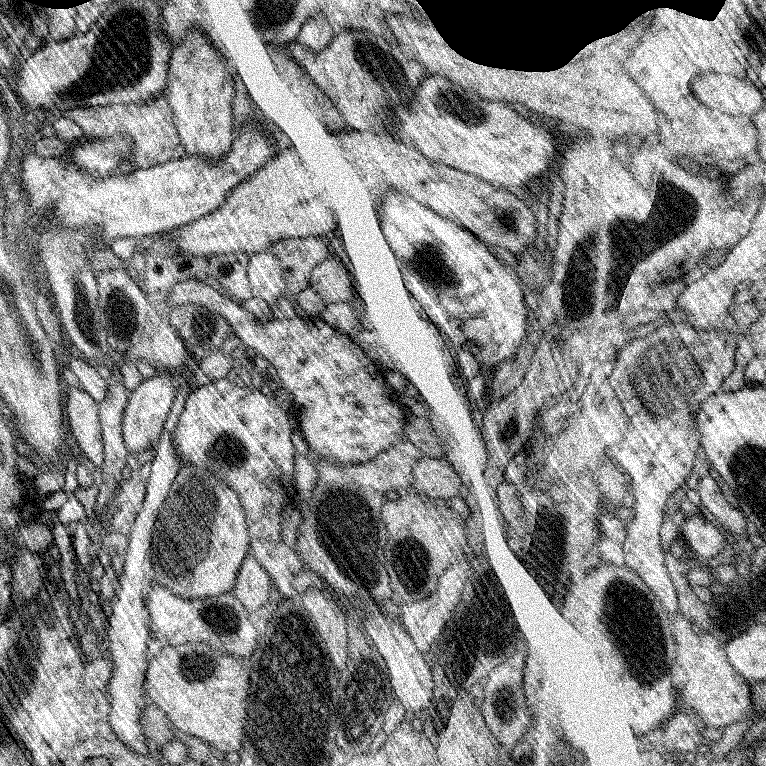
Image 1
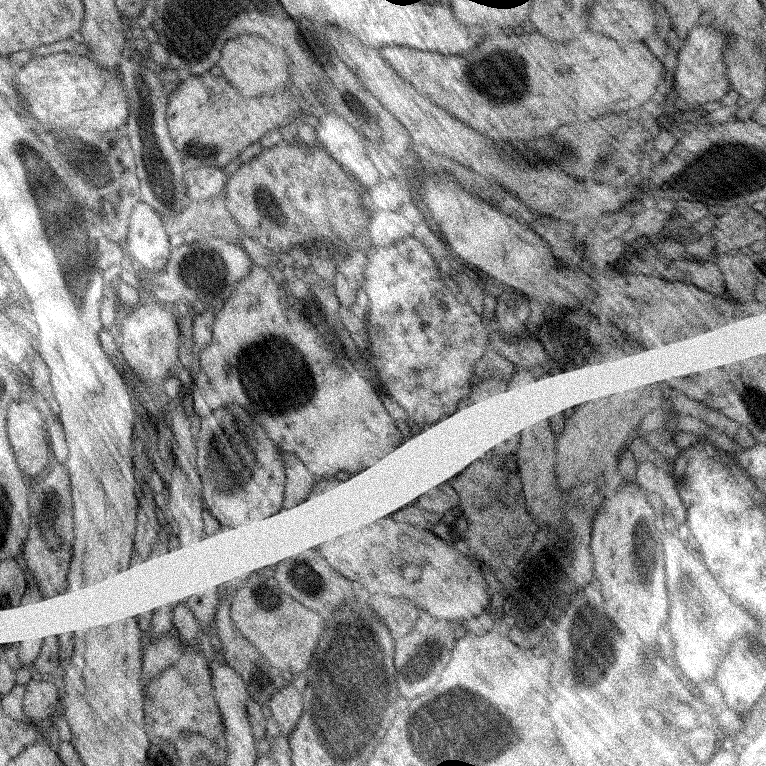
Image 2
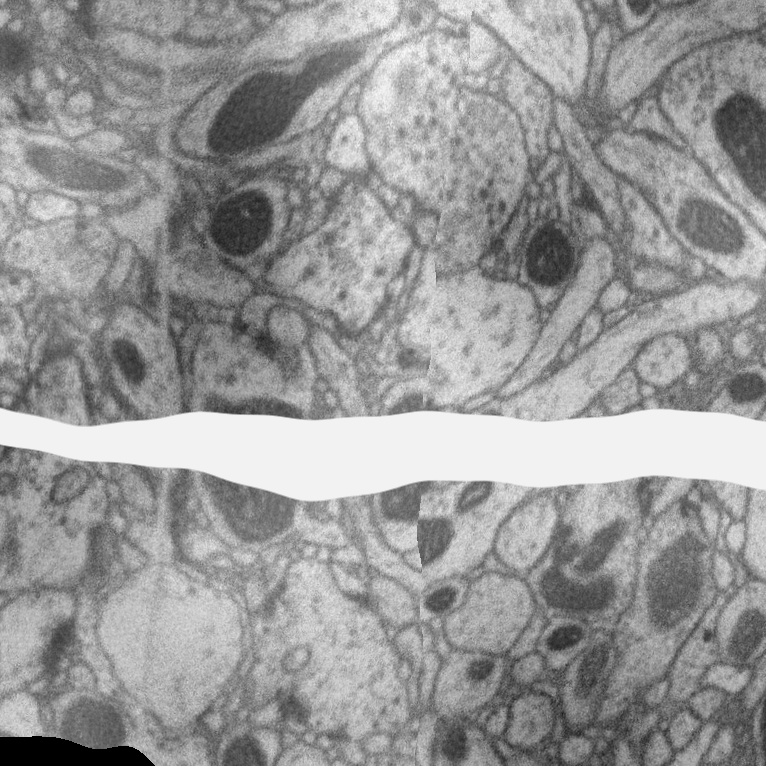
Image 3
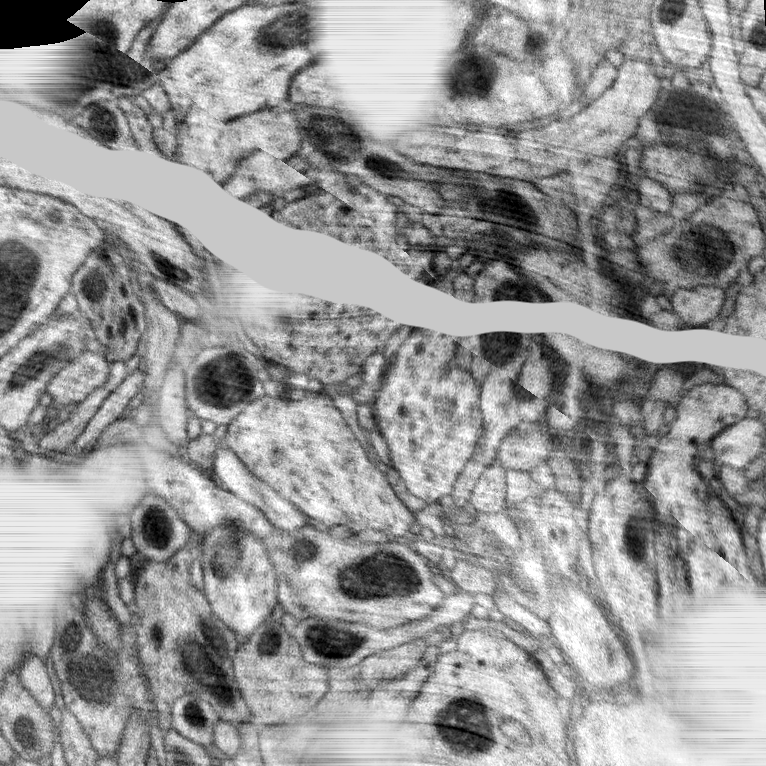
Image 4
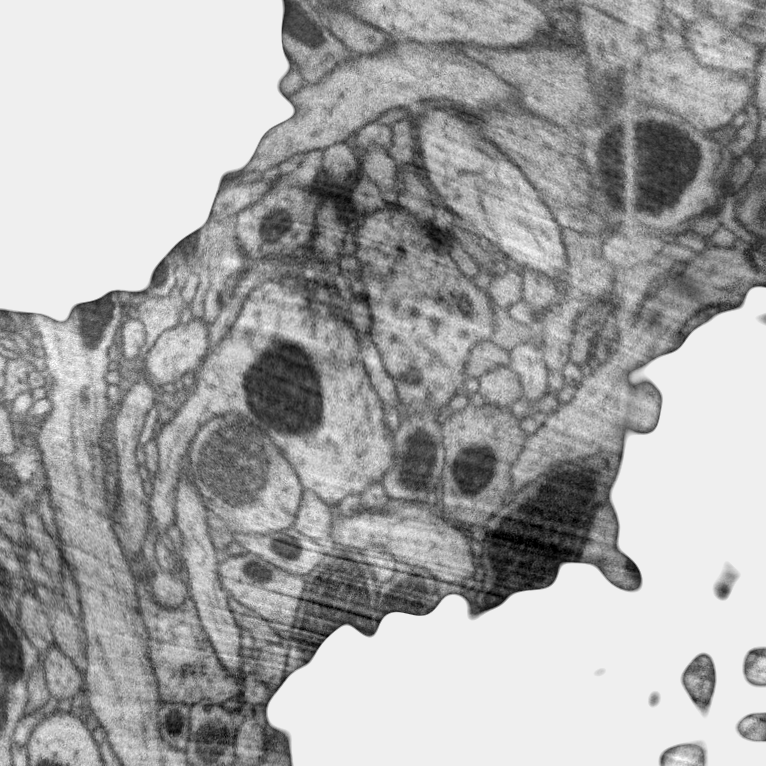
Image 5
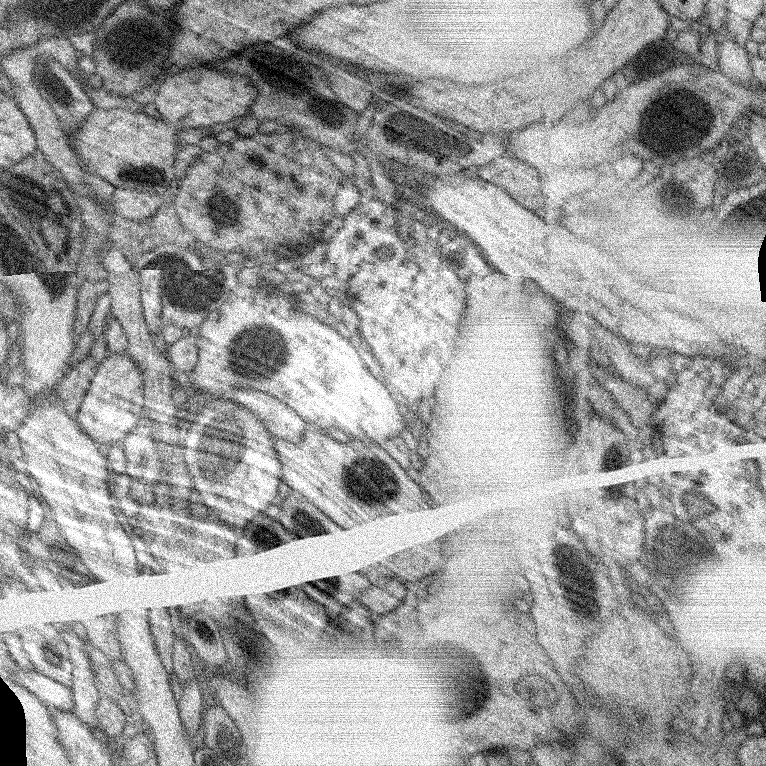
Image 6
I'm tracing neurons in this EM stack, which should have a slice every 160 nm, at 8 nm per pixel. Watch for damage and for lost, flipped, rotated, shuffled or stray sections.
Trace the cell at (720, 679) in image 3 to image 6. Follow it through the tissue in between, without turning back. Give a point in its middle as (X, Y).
(55, 695)

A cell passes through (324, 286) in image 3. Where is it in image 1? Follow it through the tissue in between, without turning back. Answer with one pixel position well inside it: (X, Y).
(346, 413)

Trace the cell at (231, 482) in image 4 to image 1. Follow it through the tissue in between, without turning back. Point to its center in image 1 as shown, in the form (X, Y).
(253, 585)

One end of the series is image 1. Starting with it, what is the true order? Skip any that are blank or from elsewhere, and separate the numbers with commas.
1, 5, 2, 6, 4, 3

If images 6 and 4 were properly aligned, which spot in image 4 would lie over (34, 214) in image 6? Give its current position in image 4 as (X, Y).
(103, 293)

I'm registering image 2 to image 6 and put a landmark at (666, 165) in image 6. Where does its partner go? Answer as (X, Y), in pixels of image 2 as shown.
(716, 203)

